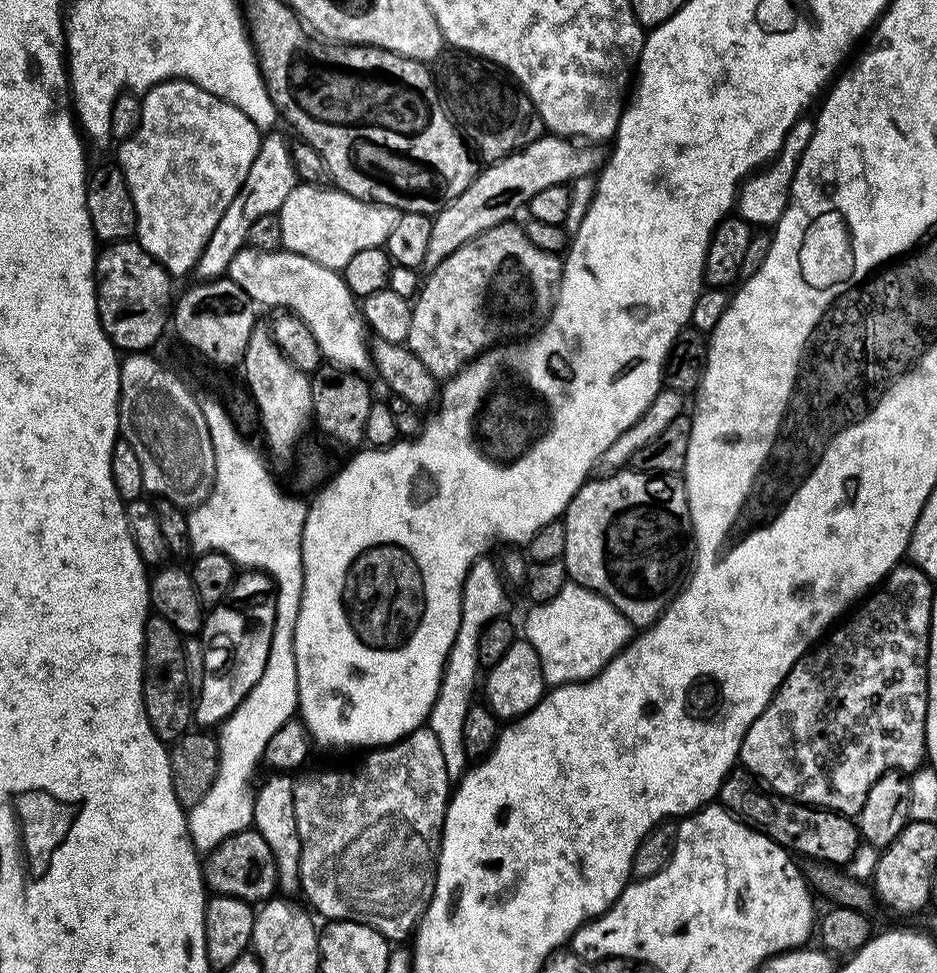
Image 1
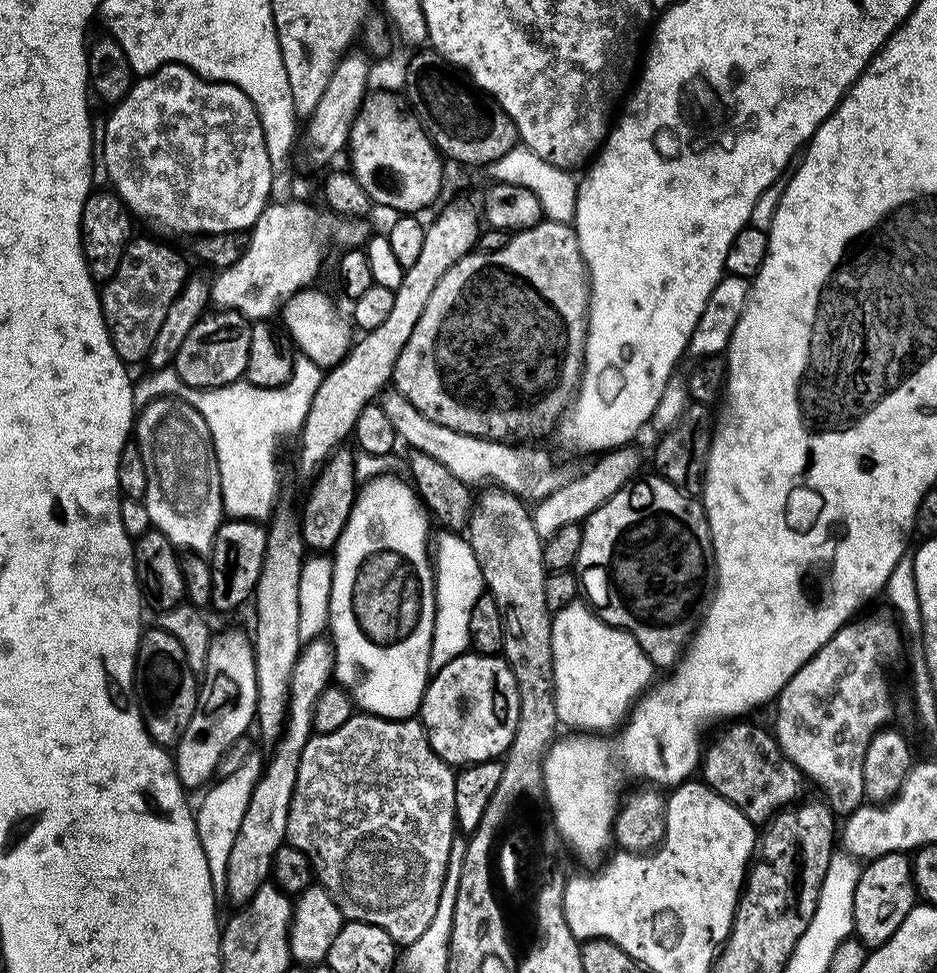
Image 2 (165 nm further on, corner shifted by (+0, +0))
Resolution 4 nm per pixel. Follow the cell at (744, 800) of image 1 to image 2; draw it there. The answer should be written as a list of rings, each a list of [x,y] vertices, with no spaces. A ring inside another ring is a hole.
[[[748,722],[729,723],[725,727],[728,729],[718,733],[716,741],[703,749],[702,780],[726,798],[726,802],[738,806],[751,824],[764,826],[777,812],[799,801],[804,788],[800,784],[792,784],[792,780],[801,779],[800,771],[790,758],[786,758],[775,735],[769,729],[767,732],[756,724],[744,723]]]

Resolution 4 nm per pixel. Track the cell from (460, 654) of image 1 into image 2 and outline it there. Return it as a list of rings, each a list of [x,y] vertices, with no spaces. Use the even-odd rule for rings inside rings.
[[[444,530],[441,533],[441,536],[437,540],[435,537],[434,540],[436,617],[432,623],[432,645],[428,651],[428,666],[432,670],[446,666],[446,662],[469,651],[468,623],[471,610],[486,592],[478,558],[474,558],[474,550],[468,545],[467,539],[452,530]]]

